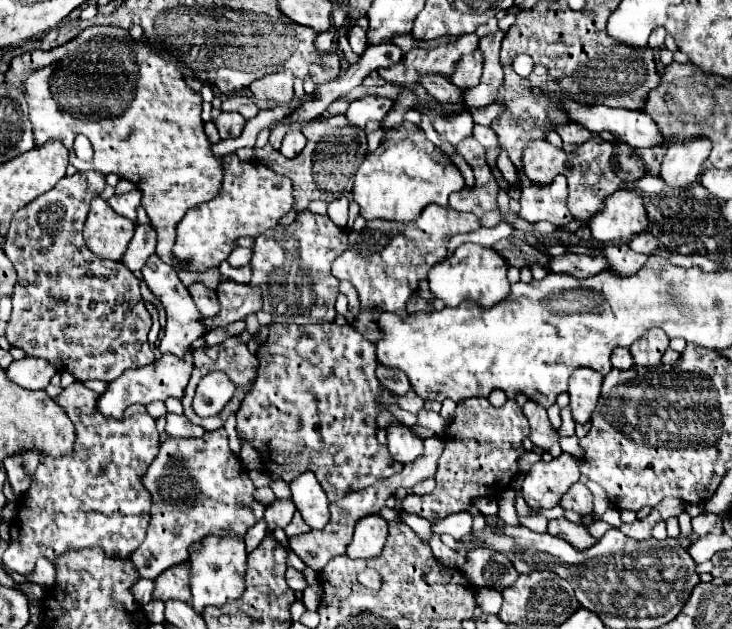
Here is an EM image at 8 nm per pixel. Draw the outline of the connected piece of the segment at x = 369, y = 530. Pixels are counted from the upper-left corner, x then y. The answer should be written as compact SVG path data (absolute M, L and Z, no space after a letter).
M369 515L357 521L353 541L347 545L351 559L371 559L381 555L387 539L387 521L381 515Z

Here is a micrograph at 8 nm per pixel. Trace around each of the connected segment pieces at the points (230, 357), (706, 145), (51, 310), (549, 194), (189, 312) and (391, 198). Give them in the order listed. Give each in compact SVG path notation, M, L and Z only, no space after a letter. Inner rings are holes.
M239 335L225 339L225 341L223 341L221 345L217 345L217 347L193 349L191 353L193 353L193 359L195 359L195 367L193 367L193 375L191 375L191 379L189 379L189 385L187 385L187 389L185 389L185 397L181 399L181 401L183 401L183 409L185 409L185 413L183 413L183 415L185 415L189 421L193 421L195 425L201 425L205 431L221 429L221 427L223 427L223 423L225 423L225 419L227 419L229 415L235 415L235 413L237 413L237 409L239 409L239 405L241 405L241 401L243 401L243 397L245 397L245 393L247 393L249 385L251 385L251 381L253 381L253 377L255 377L255 371L257 371L257 357L255 357L255 355L247 349L247 343L243 343ZM213 371L223 371L223 373L227 373L227 377L235 383L235 387L237 387L237 389L235 389L233 399L225 405L225 409L223 409L219 415L213 415L213 417L201 419L201 417L197 417L197 415L195 415L195 411L191 409L191 401L193 401L195 387L197 387L197 383L201 381L201 377L205 377L207 373L213 373Z
M709 139L669 145L661 165L661 179L667 185L691 187L697 181L699 171L709 157L709 151L711 151Z
M77 171L73 177L63 177L51 191L21 207L13 215L3 243L3 251L19 275L13 293L13 313L5 327L7 341L13 347L23 349L29 357L41 357L49 361L59 373L69 371L77 381L113 381L125 369L143 367L155 361L147 341L151 315L139 291L139 279L123 263L99 259L83 241L83 225L89 203L103 189L105 175L97 171Z
M557 175L551 181L551 185L545 187L529 185L529 181L525 181L519 217L523 217L529 223L551 221L553 225L565 225L573 219L569 215L565 201L567 201L567 181L561 175Z
M151 255L147 259L147 263L141 269L141 275L143 275L143 281L159 297L159 301L163 303L163 307L167 311L167 325L165 325L165 335L159 343L159 351L161 353L173 353L177 357L185 357L185 353L191 349L191 343L197 337L205 335L205 327L199 323L199 313L197 313L197 307L193 305L193 299L191 299L187 287L181 283L175 269L167 263L163 263L157 255Z
M405 121L405 125L389 129L381 145L371 155L367 155L357 169L353 201L361 207L361 215L367 221L385 219L409 223L421 215L425 205L447 205L449 195L453 191L461 191L463 187L465 179L461 171L437 153L435 145L427 141L421 127Z

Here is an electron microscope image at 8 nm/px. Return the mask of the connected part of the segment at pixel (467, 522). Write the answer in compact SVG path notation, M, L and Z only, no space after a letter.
M453 513L453 515L447 515L445 519L441 519L441 521L437 521L435 525L433 525L433 531L437 533L437 531L445 531L445 533L449 533L451 537L457 537L457 539L461 539L467 531L471 531L471 515L469 513Z

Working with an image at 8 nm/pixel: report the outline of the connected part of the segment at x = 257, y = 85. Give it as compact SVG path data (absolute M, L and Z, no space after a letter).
M289 69L273 75L265 75L249 85L251 93L260 100L289 103L293 97L293 73Z

